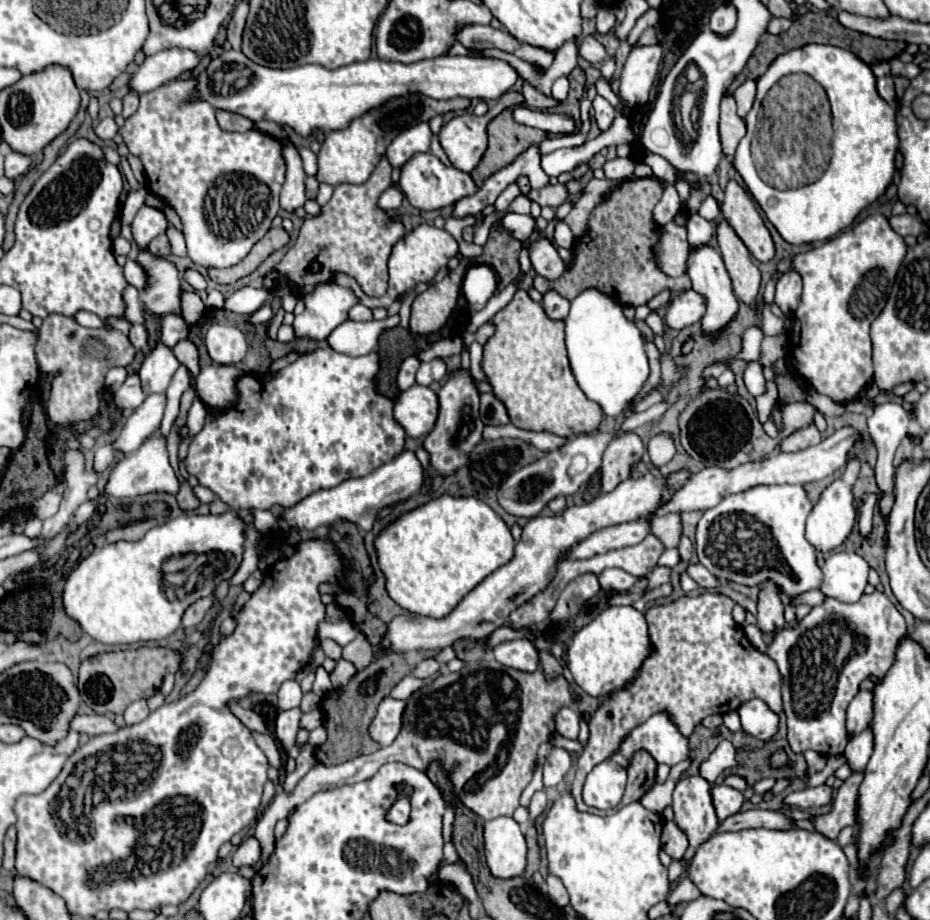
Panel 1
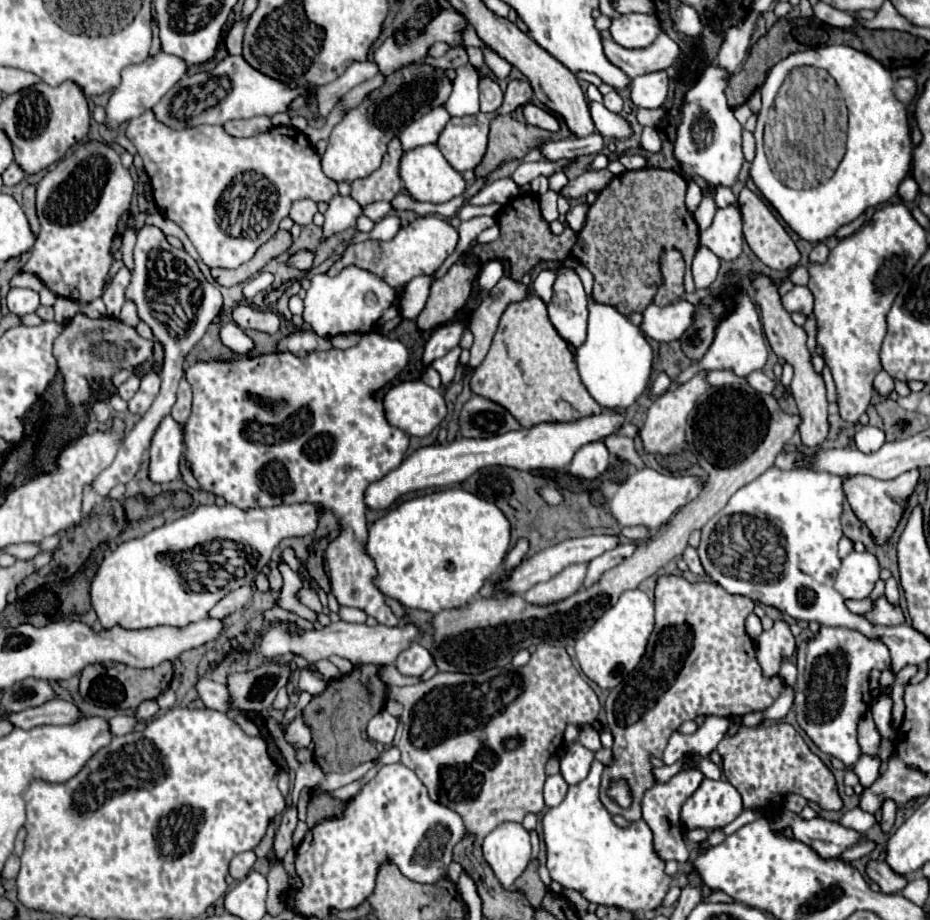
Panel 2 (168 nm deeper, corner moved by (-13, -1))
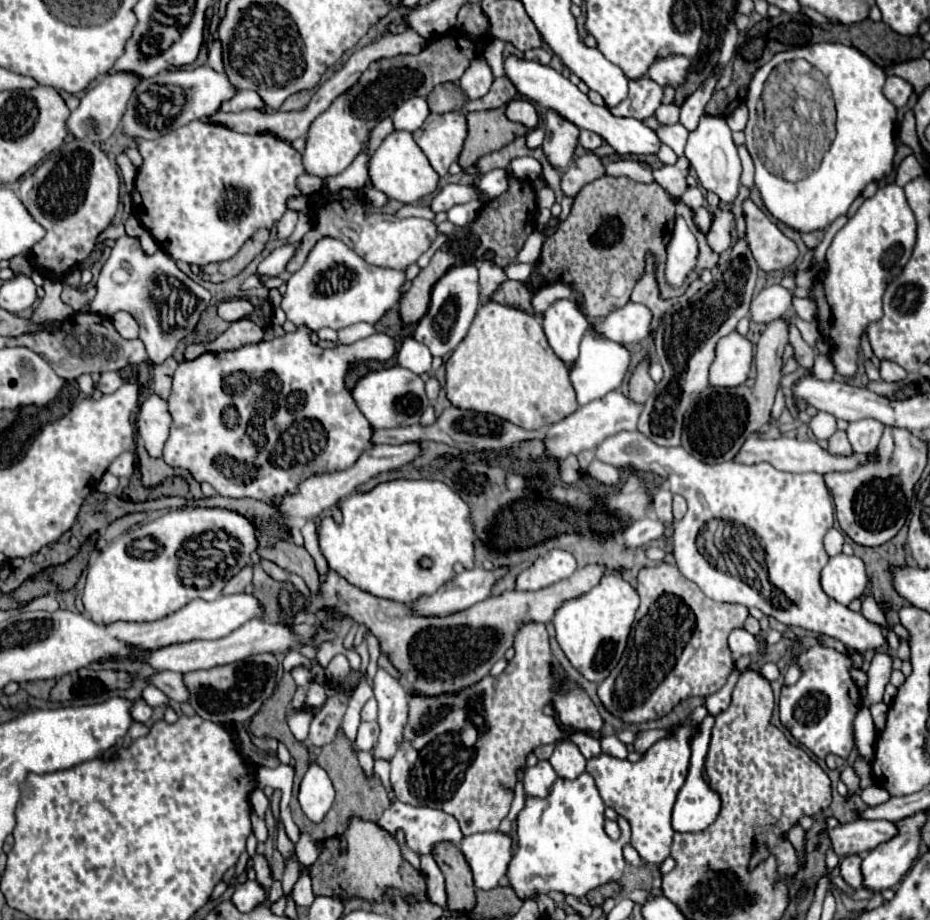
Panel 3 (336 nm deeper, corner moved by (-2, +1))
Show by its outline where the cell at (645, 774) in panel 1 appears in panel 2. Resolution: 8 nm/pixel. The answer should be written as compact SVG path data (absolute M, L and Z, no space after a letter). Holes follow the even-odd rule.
M659 576L657 586L655 586L655 628L651 632L647 650L637 664L637 668L625 678L625 682L617 684L605 702L605 712L607 712L607 724L609 730L615 738L613 744L613 766L605 768L603 780L601 780L601 802L611 814L621 814L629 822L635 822L641 818L641 808L639 800L643 798L643 792L655 784L653 772L651 772L651 762L649 756L661 756L669 736L679 728L681 722L693 720L697 714L703 716L745 716L755 710L765 710L769 708L777 696L783 690L781 678L765 678L761 674L757 656L755 656L755 642L747 636L745 632L745 618L753 612L755 604L743 596L727 596L723 588L719 588L713 582L699 580L699 582L689 582L683 576ZM625 780L631 790L631 806L627 810L621 810L619 804L611 800L607 794L609 786Z

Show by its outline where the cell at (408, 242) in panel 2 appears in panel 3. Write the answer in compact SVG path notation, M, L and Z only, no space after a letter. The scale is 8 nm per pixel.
M340 190L336 194L324 192L322 204L318 204L314 208L314 216L318 218L316 226L302 238L302 246L286 270L288 272L300 270L300 266L304 266L312 246L316 246L316 242L326 236L340 238L350 250L360 254L360 258L364 258L368 264L392 268L392 270L406 270L410 264L414 264L424 254L424 250L428 250L428 246L438 236L436 224L432 220L396 218L396 216L390 216L384 212L374 212L370 216L364 216L364 204L360 204L360 202L362 200L356 196L354 190Z

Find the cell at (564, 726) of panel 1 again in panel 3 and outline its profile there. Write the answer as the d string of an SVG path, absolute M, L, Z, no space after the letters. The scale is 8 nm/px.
M572 732L566 740L574 742L580 748L580 752L584 754L584 758L594 758L594 756L600 754L600 742L598 742L598 738L590 736L588 732Z

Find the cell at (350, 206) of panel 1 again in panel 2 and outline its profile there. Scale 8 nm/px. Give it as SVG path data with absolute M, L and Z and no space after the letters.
M393 138L387 144L387 152L383 156L381 166L369 174L367 178L359 178L351 184L351 196L361 204L367 206L377 200L391 200L401 190L399 180L399 156L403 154L399 138Z

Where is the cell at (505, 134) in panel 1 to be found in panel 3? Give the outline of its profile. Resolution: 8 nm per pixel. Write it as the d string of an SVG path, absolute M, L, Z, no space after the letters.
M504 108L470 112L468 114L468 138L458 158L458 164L462 168L468 168L476 164L482 156L508 146L510 142L514 142L516 136L522 136L526 132L528 128L504 116Z

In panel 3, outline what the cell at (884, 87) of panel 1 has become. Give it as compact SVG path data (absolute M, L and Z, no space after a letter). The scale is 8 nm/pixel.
M898 76L886 78L886 84L884 84L884 96L886 96L896 108L902 108L902 106L908 102L912 90L914 90L912 84L906 82L906 80L902 80L902 78L898 78Z

